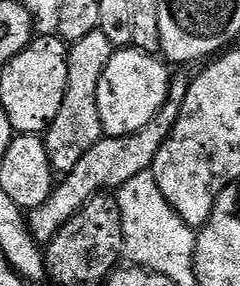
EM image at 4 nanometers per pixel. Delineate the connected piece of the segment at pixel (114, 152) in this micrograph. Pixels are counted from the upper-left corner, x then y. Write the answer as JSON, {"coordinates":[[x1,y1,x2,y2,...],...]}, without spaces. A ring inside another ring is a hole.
{"coordinates":[[180,74,177,78,175,75,168,83,168,98,162,104,158,116,154,116,154,120,150,120,150,124,146,124,146,128,121,138,109,138,107,136,100,138,98,144,94,144,94,148,90,148,90,152,86,152,86,156,82,156,82,160,78,160,74,172,63,175,53,185,46,204,38,204,38,208,27,211,28,226,37,242,41,244,51,242,53,236,94,195,119,191,120,187,126,184,126,180,134,180,134,176,151,170,152,162,158,156,162,144,171,136,174,124,178,124,182,104,186,100,189,81,189,75]]}

